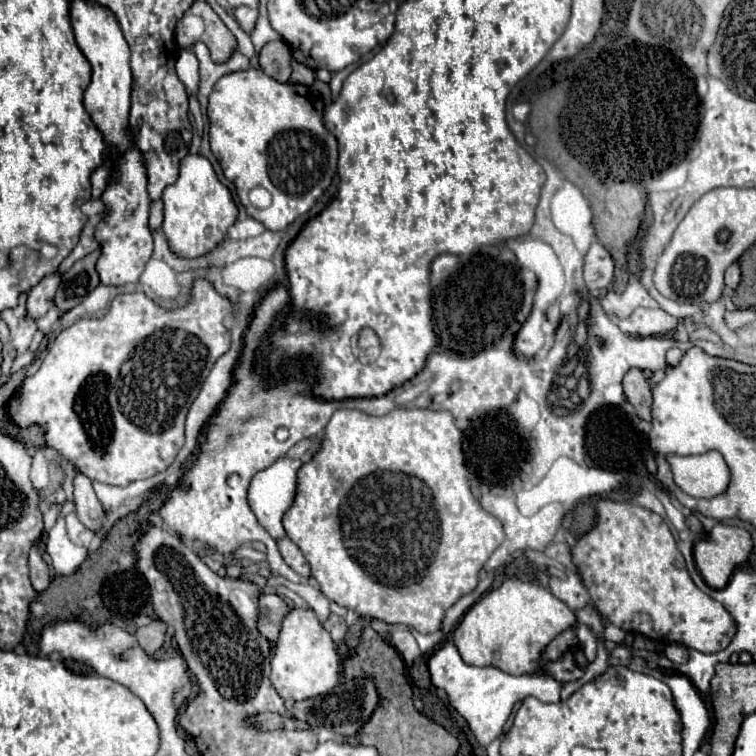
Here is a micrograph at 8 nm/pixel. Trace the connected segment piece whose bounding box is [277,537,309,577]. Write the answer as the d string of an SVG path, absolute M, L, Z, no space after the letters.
M283 537L283 539L277 539L277 547L279 547L279 553L283 557L283 561L299 575L303 577L309 577L309 565L301 553L301 549L289 539L289 537Z

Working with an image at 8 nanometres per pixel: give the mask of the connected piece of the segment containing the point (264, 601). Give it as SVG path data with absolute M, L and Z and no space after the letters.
M261 593L259 595L257 629L267 641L273 643L277 639L277 633L281 629L281 621L285 619L287 611L289 611L289 607L279 595L273 595L273 593L271 595L269 593Z

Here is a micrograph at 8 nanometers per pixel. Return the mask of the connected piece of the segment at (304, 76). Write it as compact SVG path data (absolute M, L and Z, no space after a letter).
M293 61L293 73L291 73L291 83L303 83L303 85L311 85L315 79L315 73L307 67L307 65L301 65L297 61Z

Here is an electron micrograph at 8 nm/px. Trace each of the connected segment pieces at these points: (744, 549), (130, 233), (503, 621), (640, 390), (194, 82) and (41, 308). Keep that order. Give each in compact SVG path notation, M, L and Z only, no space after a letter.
M717 523L707 537L695 543L693 551L703 579L711 587L723 589L731 573L749 561L753 553L753 541L747 529Z
M135 143L123 153L109 153L111 177L101 195L105 203L105 215L95 227L95 239L101 245L101 257L97 259L97 273L103 285L127 285L137 283L145 263L153 255L153 237L147 223L149 217L149 193L147 193L147 173L143 153Z
M507 579L499 589L487 593L465 613L463 621L453 631L453 641L463 661L469 665L493 665L513 675L545 671L565 683L577 679L577 675L569 673L559 661L541 665L541 649L575 623L575 613L545 587L531 581Z
M641 369L627 371L627 375L623 377L623 391L627 403L635 407L637 415L645 421L651 421L651 387Z
M183 49L179 59L177 59L177 75L181 77L181 81L187 87L189 95L197 93L197 85L199 85L199 61L193 55L191 49Z
M59 273L47 275L39 285L35 285L29 291L29 297L27 297L27 317L29 319L39 319L49 311L49 307L53 305L57 285L59 285Z

